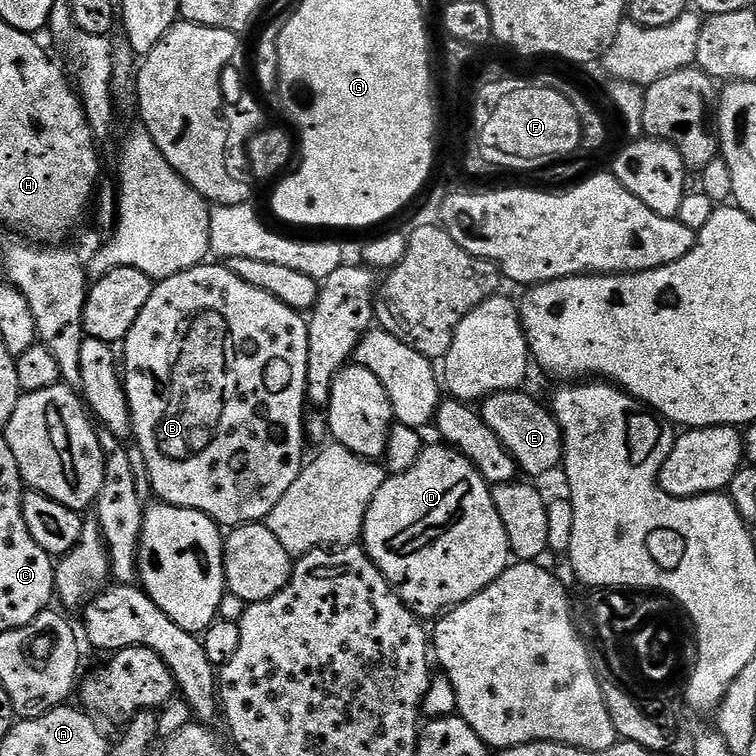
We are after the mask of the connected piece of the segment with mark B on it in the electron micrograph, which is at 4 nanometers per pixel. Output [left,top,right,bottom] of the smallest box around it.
[122,262,308,530]

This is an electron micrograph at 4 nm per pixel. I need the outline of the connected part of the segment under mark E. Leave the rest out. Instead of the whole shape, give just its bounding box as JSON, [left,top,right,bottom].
[478,390,564,477]

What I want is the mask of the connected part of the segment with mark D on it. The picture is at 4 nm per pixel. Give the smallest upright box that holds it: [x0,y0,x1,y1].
[362,442,510,618]

